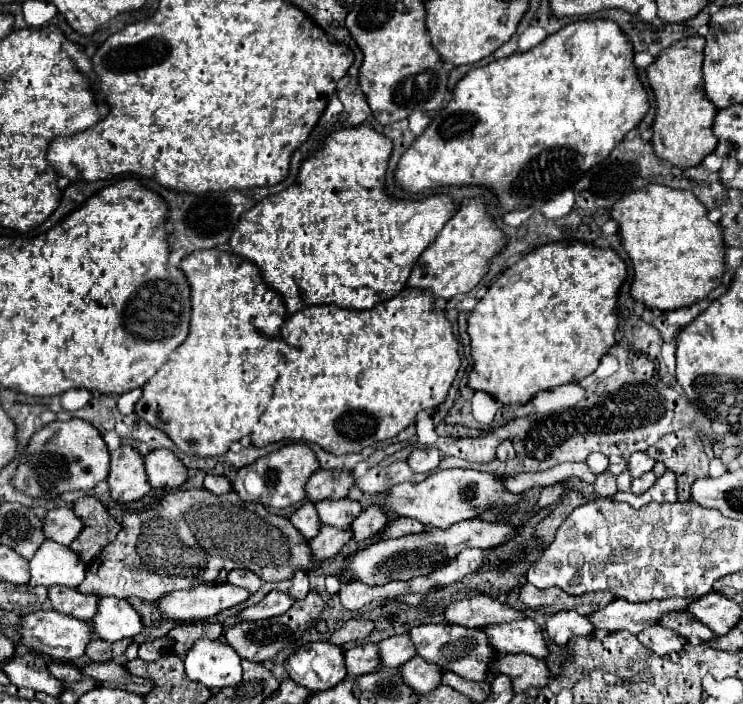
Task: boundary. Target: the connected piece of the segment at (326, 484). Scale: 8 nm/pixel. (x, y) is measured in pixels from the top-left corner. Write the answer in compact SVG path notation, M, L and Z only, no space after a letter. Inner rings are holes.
M317 470L305 484L307 500L317 504L321 500L341 500L353 486L349 470Z

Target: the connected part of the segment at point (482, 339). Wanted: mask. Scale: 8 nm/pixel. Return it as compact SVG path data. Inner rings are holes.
M567 240L565 242L553 242L553 244L539 246L533 252L525 254L517 264L509 266L495 282L491 282L487 294L477 302L475 310L471 312L471 316L467 320L467 324L469 324L467 334L471 338L471 358L473 358L473 370L469 374L469 388L473 388L475 392L487 392L501 404L527 404L537 392L553 390L553 388L563 386L563 384L581 382L583 378L593 374L601 356L607 354L607 350L615 344L617 294L619 294L619 288L625 280L625 274L627 274L627 266L613 250L609 250L609 248L601 250L601 248L595 248L593 244L583 244L583 242L567 242Z

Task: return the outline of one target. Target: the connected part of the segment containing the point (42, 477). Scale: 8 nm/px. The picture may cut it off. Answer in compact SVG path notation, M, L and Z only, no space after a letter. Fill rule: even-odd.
M71 418L71 420L57 420L53 424L53 436L45 440L45 426L43 430L35 432L19 456L19 466L11 484L17 492L23 492L31 498L45 498L55 500L67 492L75 490L91 490L101 480L107 478L109 472L109 452L99 436L97 428L85 420Z

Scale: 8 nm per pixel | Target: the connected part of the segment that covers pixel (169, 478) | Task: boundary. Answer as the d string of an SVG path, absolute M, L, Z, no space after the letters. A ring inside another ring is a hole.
M165 448L151 450L145 456L145 472L151 488L155 490L179 488L187 478L185 466L179 462L179 458L173 452Z

